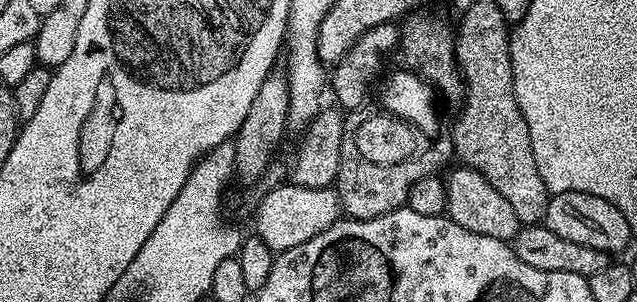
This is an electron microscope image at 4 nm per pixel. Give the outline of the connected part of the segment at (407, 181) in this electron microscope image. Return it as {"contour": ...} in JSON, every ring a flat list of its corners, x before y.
{"contour":[[347,136,342,144,342,158,346,160,346,169,339,174,336,182,341,212,347,218,367,221,393,209,403,208,412,191,412,183,441,174,443,172,441,169,445,170,451,164,450,157,452,161,455,156,453,140,440,140,435,140,433,142,435,145,431,149,423,148,408,161,396,163,394,166,382,166,380,163,372,163,361,158,357,152,353,153,352,139]]}

